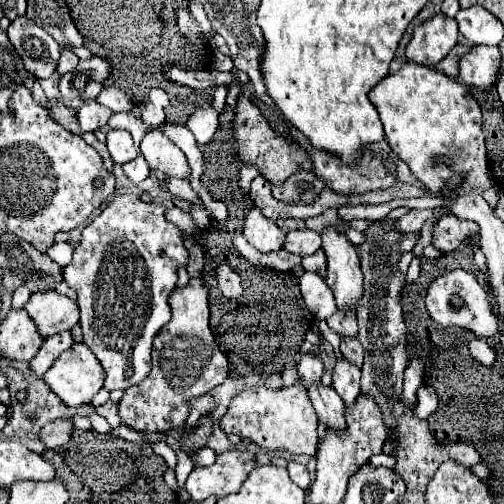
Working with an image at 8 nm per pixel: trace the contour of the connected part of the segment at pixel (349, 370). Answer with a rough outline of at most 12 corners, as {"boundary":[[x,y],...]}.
{"boundary":[[337,362],[333,388],[347,406],[361,394],[359,368]]}

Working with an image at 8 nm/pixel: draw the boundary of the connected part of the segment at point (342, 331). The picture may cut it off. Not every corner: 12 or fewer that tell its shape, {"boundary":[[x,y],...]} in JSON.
{"boundary":[[337,312],[327,320],[341,340],[357,338],[357,318]]}

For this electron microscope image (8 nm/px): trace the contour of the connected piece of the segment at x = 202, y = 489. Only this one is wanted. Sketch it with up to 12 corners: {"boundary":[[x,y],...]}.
{"boundary":[[247,450],[193,468],[185,488],[193,502],[239,492],[255,468]]}

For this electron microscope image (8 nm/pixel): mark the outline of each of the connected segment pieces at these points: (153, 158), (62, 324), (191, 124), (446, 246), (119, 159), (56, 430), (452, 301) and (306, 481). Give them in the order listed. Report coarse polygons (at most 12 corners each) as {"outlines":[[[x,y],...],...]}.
{"outlines":[[[161,132],[141,140],[153,170],[189,180],[185,154]],[[37,292],[23,308],[43,338],[71,330],[79,306]],[[213,108],[197,110],[187,128],[197,144],[207,144],[217,130]],[[453,214],[433,224],[431,244],[453,252],[465,238],[477,234],[477,224]],[[127,130],[107,132],[107,150],[115,164],[127,164],[137,148]],[[69,418],[45,424],[37,438],[45,448],[63,446],[73,426]],[[475,274],[433,282],[425,305],[435,322],[477,336],[497,332],[489,294]],[[289,462],[287,470],[299,488],[307,490],[311,478],[305,464]]]}

